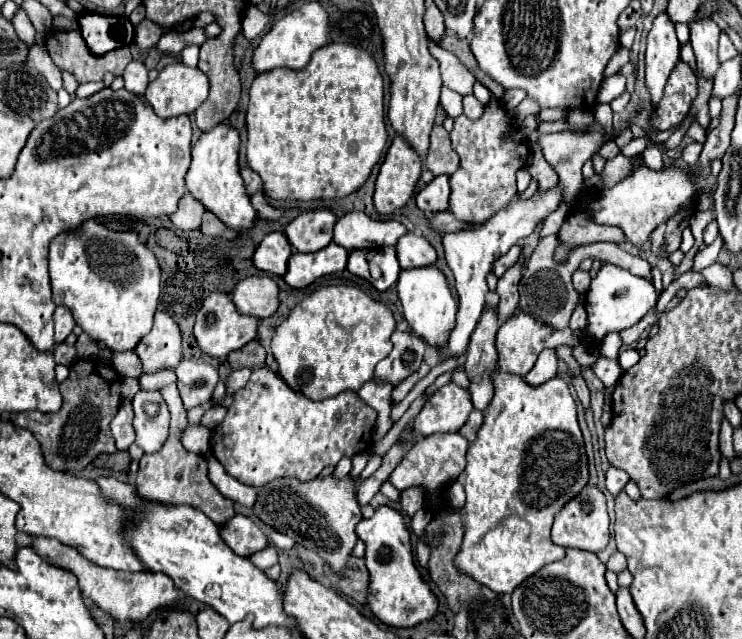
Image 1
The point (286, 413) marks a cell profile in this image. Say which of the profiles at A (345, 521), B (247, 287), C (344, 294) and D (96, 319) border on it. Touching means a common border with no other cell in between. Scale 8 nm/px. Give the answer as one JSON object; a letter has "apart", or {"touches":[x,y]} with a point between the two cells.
{"A":{"touches":[287,476]},"B":"apart","C":{"touches":[307,396]},"D":"apart"}

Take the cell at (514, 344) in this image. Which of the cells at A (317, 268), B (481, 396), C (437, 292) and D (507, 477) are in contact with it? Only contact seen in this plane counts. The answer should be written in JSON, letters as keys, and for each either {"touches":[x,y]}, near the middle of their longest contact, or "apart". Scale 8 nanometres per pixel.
{"A":"apart","B":{"touches":[495,347]},"C":"apart","D":{"touches":[510,373]}}

